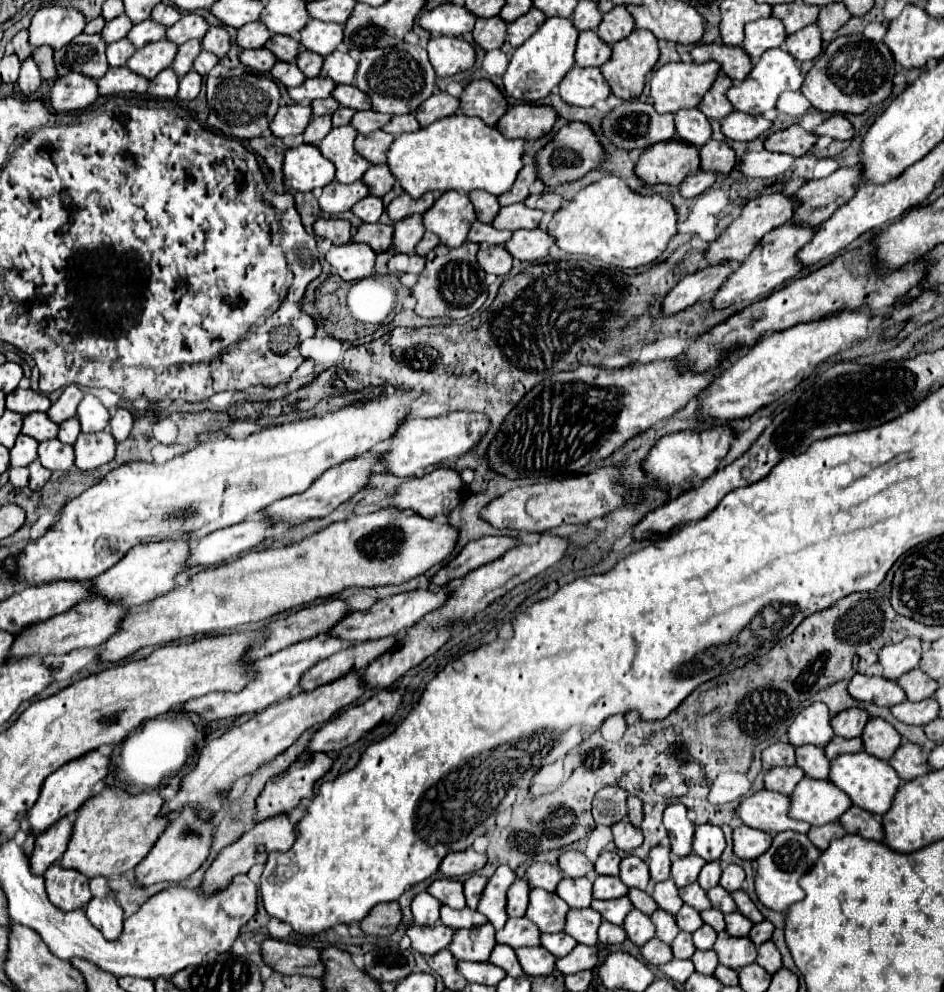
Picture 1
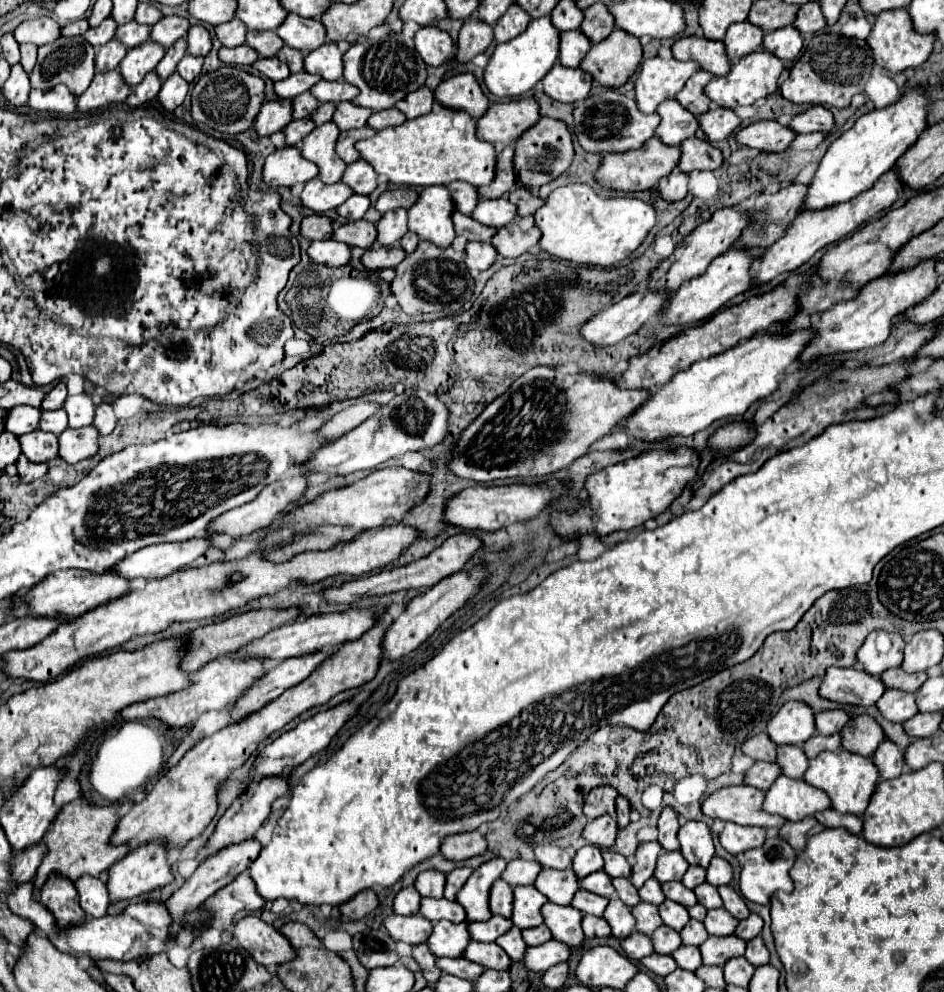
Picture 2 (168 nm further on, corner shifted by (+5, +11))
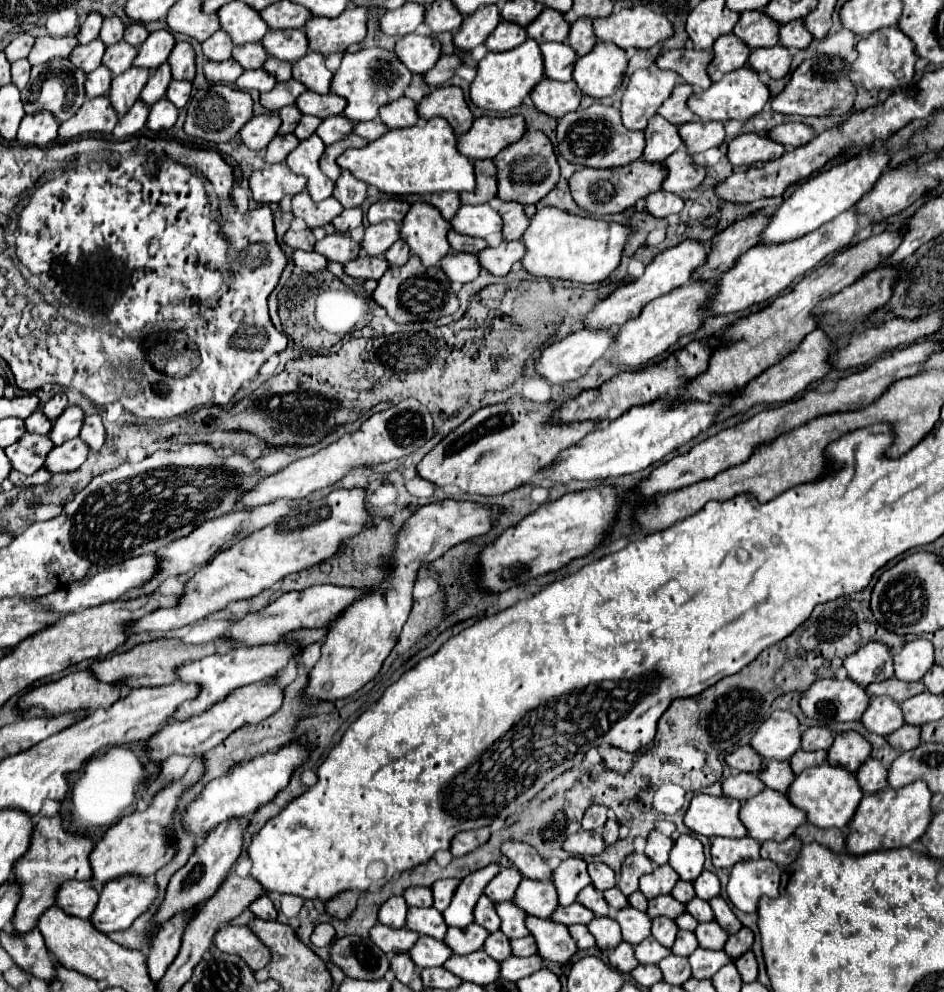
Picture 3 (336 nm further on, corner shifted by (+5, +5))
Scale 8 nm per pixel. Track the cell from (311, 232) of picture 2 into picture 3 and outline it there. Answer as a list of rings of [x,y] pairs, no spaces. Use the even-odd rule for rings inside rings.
[[[290,229],[290,231],[286,231],[286,235],[284,235],[284,243],[286,243],[288,247],[292,247],[292,249],[312,251],[316,239],[314,239],[312,231],[306,231],[306,229],[302,229],[302,231],[292,231],[292,229]]]

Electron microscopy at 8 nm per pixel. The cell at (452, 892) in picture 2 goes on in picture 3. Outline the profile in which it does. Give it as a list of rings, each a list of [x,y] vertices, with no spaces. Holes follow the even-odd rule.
[[[442,879],[442,881],[434,881],[432,883],[432,895],[434,895],[434,909],[444,911],[454,895],[454,889],[458,887],[458,879]]]

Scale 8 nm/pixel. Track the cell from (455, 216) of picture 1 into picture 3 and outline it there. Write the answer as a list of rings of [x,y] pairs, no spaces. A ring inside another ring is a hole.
[[[414,203],[400,225],[400,239],[410,247],[412,255],[418,255],[424,267],[438,265],[438,261],[448,253],[450,245],[446,241],[446,233],[450,231],[450,223],[438,215],[438,209],[430,207],[430,203]]]

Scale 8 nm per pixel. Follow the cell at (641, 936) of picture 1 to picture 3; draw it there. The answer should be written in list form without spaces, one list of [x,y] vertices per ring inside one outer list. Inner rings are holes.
[[[596,917],[588,923],[588,931],[594,935],[596,945],[600,949],[614,949],[618,943],[622,943],[622,935],[618,931],[618,923],[610,917]]]

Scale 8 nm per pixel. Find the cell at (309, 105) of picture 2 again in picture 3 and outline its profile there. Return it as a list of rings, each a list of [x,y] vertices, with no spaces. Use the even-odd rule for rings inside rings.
[[[290,105],[290,107],[280,109],[280,111],[278,111],[278,117],[282,119],[282,125],[280,125],[280,129],[278,129],[278,135],[288,135],[288,133],[292,133],[292,131],[296,129],[302,113],[300,113],[294,105]]]

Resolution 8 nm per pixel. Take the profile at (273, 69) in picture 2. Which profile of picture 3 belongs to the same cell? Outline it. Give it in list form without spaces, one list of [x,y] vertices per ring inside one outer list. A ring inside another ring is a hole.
[[[254,69],[254,71],[244,71],[236,83],[234,83],[238,89],[242,91],[250,91],[250,89],[256,89],[260,93],[266,93],[266,91],[272,91],[274,85],[276,85],[276,79],[270,79],[270,75],[266,75],[266,71],[262,69]]]

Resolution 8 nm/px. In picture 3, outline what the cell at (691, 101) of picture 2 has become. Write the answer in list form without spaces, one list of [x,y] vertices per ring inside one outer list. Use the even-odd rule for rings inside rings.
[[[678,83],[672,91],[672,95],[660,105],[658,115],[670,121],[672,125],[682,125],[686,121],[692,121],[694,115],[686,111],[686,99],[692,95],[692,87],[688,83]]]

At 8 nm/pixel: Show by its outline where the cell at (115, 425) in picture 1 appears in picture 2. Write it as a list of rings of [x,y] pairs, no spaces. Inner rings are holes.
[[[100,403],[96,407],[96,417],[94,417],[94,425],[100,431],[100,435],[108,435],[114,431],[118,423],[118,417],[114,415],[114,409],[110,403]]]

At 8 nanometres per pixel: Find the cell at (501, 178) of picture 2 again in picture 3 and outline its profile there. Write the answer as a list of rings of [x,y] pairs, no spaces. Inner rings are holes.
[[[490,159],[474,161],[474,177],[476,177],[476,189],[470,193],[460,193],[460,201],[464,205],[478,205],[478,203],[492,201],[498,191],[494,163]]]

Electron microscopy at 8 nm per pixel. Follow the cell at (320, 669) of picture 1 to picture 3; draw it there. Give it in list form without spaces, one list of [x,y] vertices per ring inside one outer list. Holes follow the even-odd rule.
[[[268,679],[248,685],[246,689],[238,689],[232,691],[224,701],[216,703],[214,707],[210,707],[206,713],[190,717],[186,721],[174,721],[174,723],[166,723],[158,733],[154,733],[148,741],[146,741],[146,749],[148,749],[148,757],[150,761],[164,761],[170,755],[178,753],[178,755],[204,755],[208,749],[220,745],[232,731],[236,731],[238,727],[242,727],[244,723],[258,723],[266,717],[270,717],[272,713],[276,713],[282,705],[282,689],[274,687]]]

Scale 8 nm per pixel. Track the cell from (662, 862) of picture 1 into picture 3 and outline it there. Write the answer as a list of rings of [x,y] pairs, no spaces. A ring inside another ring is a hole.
[[[632,853],[622,861],[620,881],[616,883],[616,887],[620,887],[620,891],[628,897],[634,891],[638,891],[638,879],[652,871],[654,871],[654,863],[650,863],[650,859],[646,859],[644,853]]]

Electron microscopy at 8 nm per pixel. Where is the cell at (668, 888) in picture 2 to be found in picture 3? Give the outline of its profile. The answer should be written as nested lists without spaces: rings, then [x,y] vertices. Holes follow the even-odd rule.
[[[660,895],[658,899],[650,899],[648,901],[646,915],[650,919],[654,919],[654,917],[670,917],[670,919],[676,919],[684,911],[686,911],[686,907],[682,903],[678,903],[676,899],[670,899],[668,895]]]

